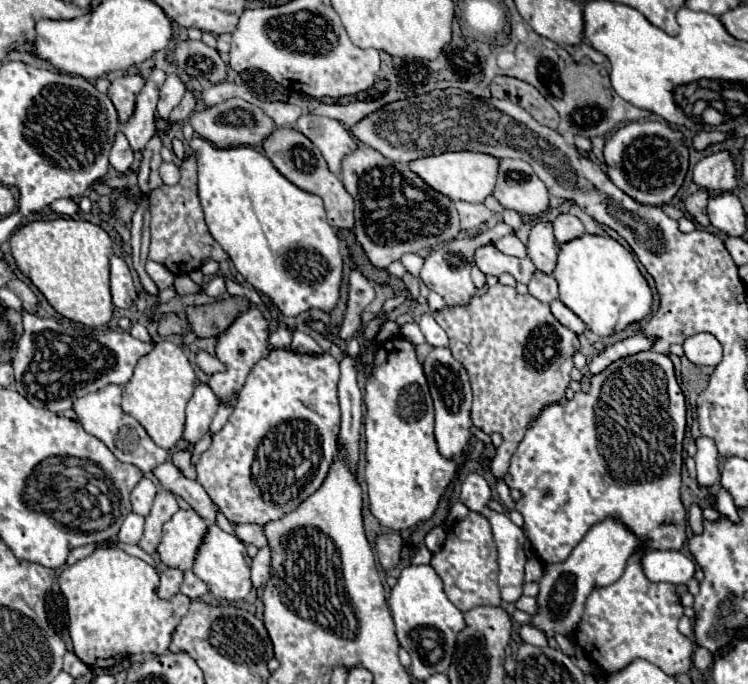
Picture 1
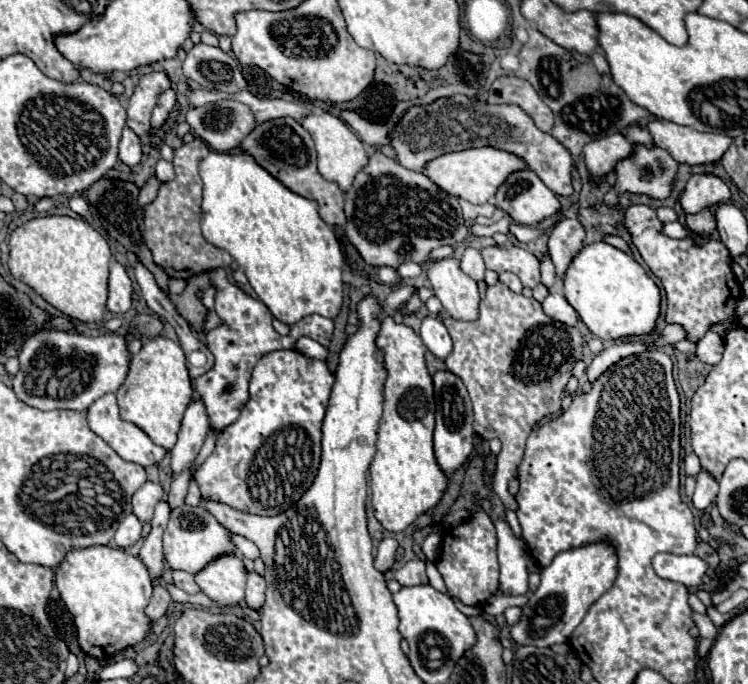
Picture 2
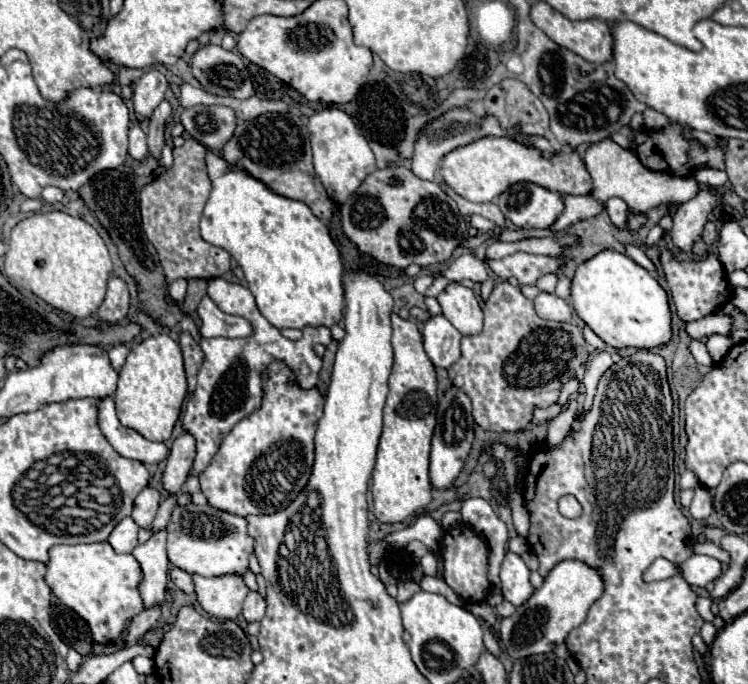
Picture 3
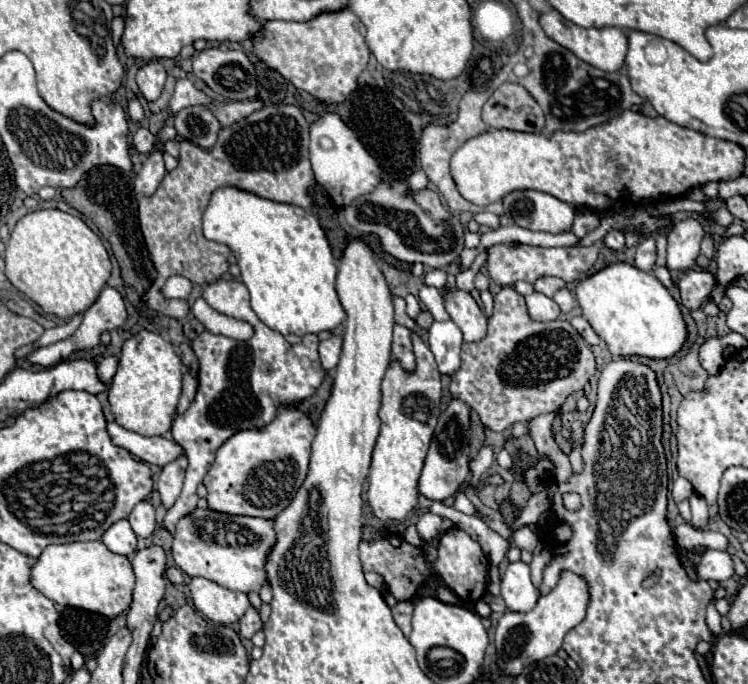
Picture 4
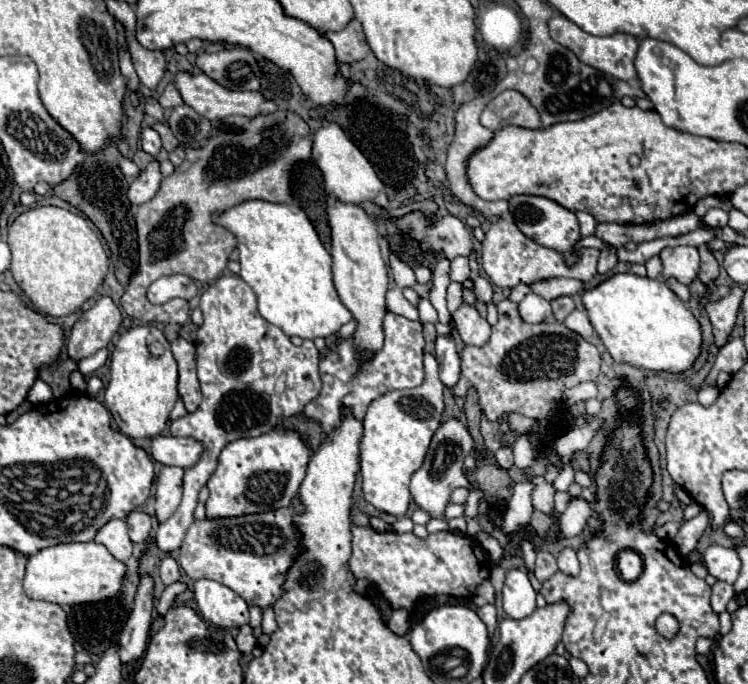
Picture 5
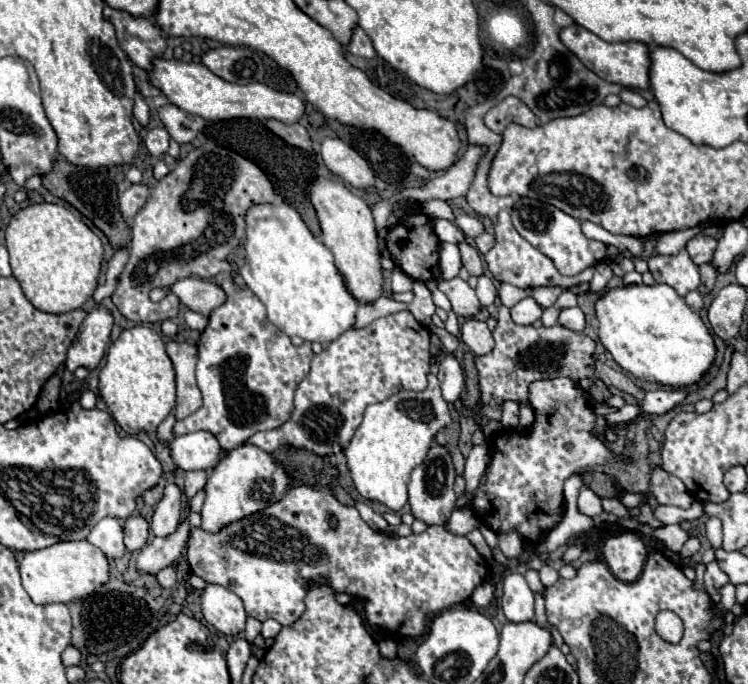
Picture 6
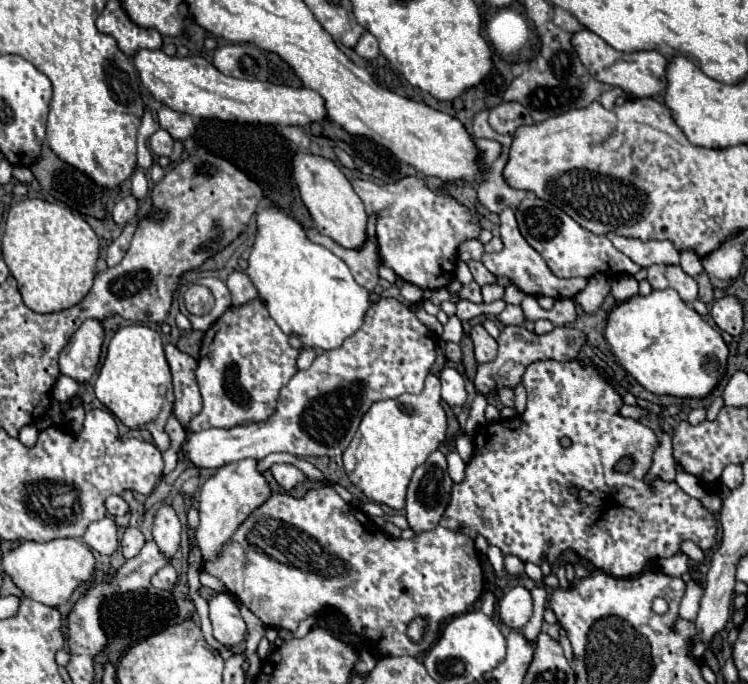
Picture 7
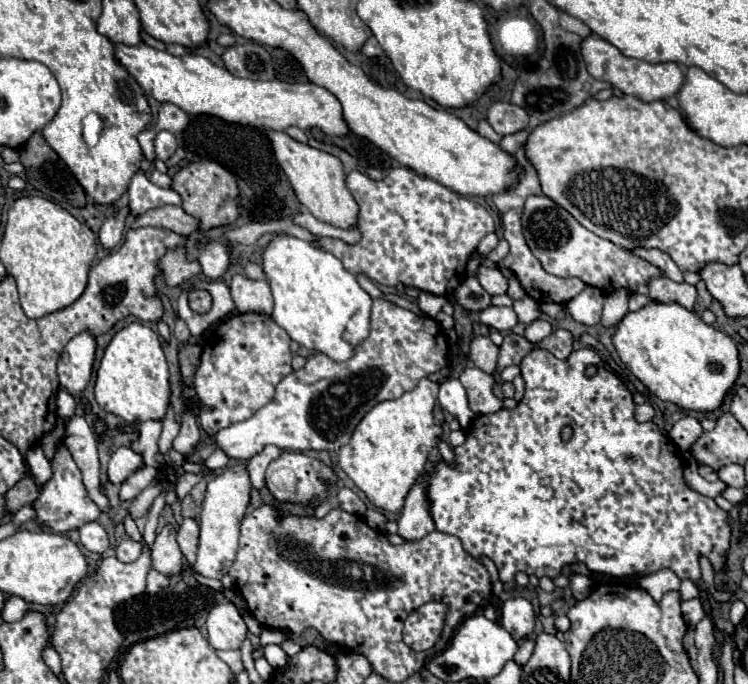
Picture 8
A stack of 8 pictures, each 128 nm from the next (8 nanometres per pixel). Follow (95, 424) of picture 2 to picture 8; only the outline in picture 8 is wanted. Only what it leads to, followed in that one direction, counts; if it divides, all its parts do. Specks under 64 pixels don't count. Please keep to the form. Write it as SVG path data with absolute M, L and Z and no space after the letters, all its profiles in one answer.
M374 298L370 336L364 338L354 348L354 356L350 360L336 362L326 354L310 356L304 368L294 370L276 386L276 396L270 404L260 408L252 418L218 430L216 434L212 434L212 442L216 448L224 450L224 454L232 460L250 460L270 444L292 452L310 452L310 450L338 452L342 446L350 442L354 428L370 408L374 408L378 402L396 400L402 394L414 390L424 376L438 372L440 368L446 366L446 362L448 362L448 340L436 320L428 316L414 316L414 312L404 310L386 298Z

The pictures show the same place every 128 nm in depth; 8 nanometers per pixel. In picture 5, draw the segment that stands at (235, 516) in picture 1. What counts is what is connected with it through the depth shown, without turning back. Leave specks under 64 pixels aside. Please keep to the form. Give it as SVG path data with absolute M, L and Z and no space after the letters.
M274 428L258 438L240 438L230 442L218 458L218 466L208 480L210 496L206 500L206 516L208 518L230 518L258 512L274 512L278 508L286 508L292 504L292 498L298 494L298 488L304 480L306 466L310 460L310 448L304 444L300 432L288 428Z

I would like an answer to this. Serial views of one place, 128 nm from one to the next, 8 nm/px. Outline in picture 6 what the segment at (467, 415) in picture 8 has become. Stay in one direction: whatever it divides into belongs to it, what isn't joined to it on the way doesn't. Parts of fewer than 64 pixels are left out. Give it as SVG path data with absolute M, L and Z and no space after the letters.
M450 352L440 354L438 380L440 380L442 396L446 402L454 402L460 398L462 388L464 388L464 374L462 374L462 368L460 368L458 360L454 358L454 354L450 354Z

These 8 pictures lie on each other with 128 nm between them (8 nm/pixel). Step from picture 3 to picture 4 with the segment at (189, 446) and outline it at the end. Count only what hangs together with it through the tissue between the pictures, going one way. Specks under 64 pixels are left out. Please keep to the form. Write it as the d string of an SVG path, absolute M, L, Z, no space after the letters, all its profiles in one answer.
M182 454L162 468L162 474L158 478L158 494L166 508L170 508L176 502L176 498L180 496L186 466L188 466L188 460L186 460L186 454Z

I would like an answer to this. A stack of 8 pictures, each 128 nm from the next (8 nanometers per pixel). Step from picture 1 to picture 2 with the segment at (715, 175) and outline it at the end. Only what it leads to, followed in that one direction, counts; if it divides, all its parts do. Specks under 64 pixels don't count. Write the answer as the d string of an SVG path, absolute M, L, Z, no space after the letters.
M692 174L680 198L684 212L698 212L706 206L716 206L730 200L728 184L714 174Z

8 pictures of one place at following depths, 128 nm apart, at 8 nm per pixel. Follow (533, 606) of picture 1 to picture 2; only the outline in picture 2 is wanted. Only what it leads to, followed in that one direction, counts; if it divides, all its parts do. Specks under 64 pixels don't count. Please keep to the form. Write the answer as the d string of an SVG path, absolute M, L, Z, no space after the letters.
M500 590L484 604L484 612L490 616L498 616L498 612L504 612L510 606L518 606L524 608L528 603L526 596L506 596Z

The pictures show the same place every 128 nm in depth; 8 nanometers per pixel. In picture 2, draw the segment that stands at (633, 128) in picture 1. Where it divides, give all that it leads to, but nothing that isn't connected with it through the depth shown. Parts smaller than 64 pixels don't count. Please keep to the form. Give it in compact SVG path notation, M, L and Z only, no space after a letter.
M632 144L634 156L626 156L626 160L618 160L614 172L616 172L616 192L630 192L630 194L644 194L654 200L664 200L672 194L672 188L676 184L678 168L680 164L672 158L672 154L656 144L650 148L644 144Z

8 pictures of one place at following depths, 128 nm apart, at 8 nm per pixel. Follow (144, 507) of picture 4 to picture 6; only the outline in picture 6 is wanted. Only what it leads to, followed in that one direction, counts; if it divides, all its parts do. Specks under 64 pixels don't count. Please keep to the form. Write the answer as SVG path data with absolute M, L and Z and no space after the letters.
M136 514L136 516L130 516L126 520L126 524L124 524L124 544L130 552L144 548L148 534L150 534L150 524L146 522L144 516Z

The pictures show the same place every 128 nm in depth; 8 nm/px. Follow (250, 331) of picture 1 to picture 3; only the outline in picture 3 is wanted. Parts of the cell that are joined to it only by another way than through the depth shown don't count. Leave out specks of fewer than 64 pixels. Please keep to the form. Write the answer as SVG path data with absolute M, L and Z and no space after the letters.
M212 278L208 282L208 296L214 300L214 304L232 316L246 318L254 334L250 338L202 338L200 346L206 354L206 360L198 372L198 386L192 394L192 398L186 404L186 412L182 418L184 430L194 434L196 438L196 460L192 466L194 474L200 474L210 458L216 454L222 438L232 430L236 422L250 416L260 408L262 400L262 388L260 388L260 374L264 372L266 364L272 360L284 360L298 378L298 384L302 388L312 388L318 382L318 372L322 366L322 360L314 354L314 344L330 344L332 334L330 328L302 328L300 340L288 340L280 334L278 328L274 328L254 304L254 294L240 286L232 284L224 278Z

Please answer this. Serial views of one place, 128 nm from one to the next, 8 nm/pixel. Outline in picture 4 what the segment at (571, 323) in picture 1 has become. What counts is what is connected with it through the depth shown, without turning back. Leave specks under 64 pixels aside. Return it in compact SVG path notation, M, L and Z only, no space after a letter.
M534 292L534 294L526 296L526 306L528 306L528 314L538 322L556 320L560 316L558 304L552 298L548 298L540 292Z

